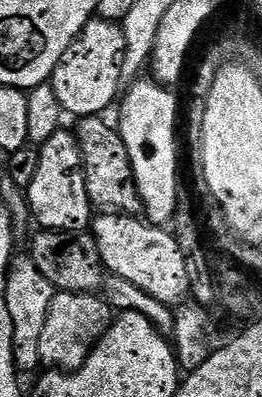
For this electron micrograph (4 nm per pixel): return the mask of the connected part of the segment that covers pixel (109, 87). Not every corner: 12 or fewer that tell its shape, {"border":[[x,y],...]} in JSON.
{"border":[[95,17],[52,86],[67,116],[101,116],[120,95],[124,33]]}

